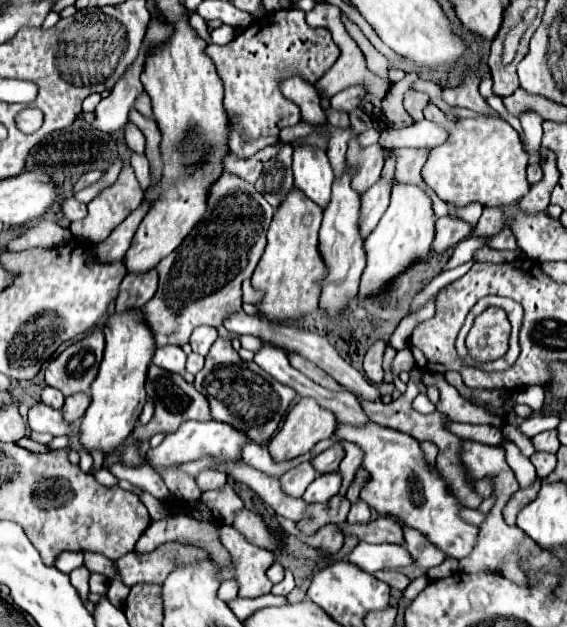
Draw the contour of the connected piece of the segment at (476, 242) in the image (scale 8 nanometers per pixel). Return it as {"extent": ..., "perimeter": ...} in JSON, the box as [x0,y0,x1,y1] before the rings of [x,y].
{"extent":[441,236,490,273],"perimeter":[[[471,236],[470,238],[468,237],[463,241],[460,241],[455,246],[451,257],[449,258],[445,267],[442,269],[441,273],[443,271],[458,267],[459,265],[471,260],[475,251],[484,246],[488,246],[489,241],[490,237],[481,238],[477,236]]]}

